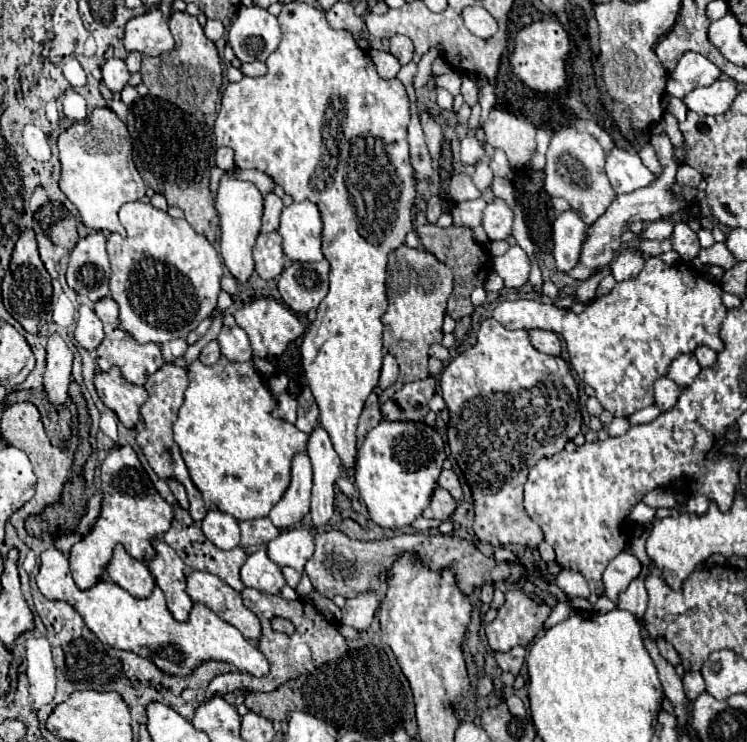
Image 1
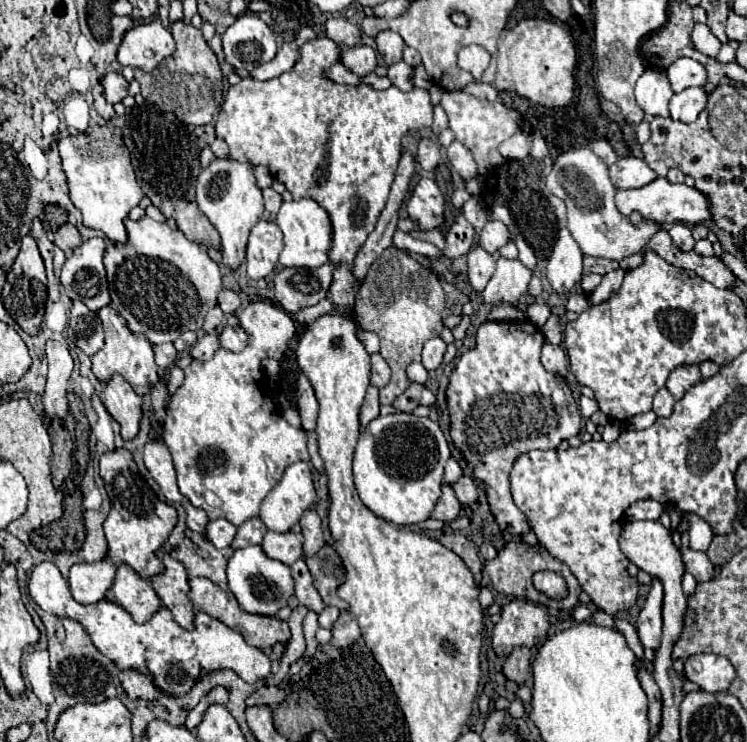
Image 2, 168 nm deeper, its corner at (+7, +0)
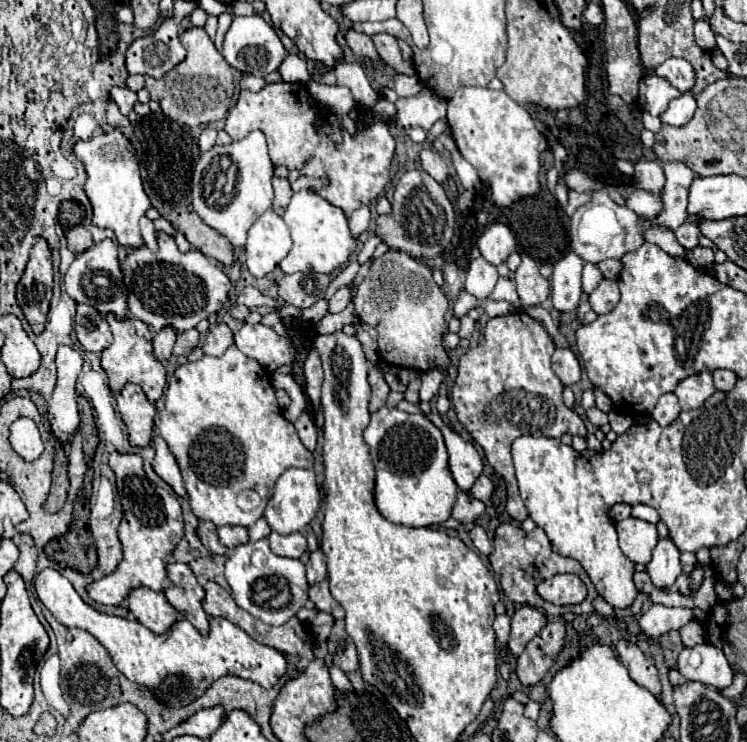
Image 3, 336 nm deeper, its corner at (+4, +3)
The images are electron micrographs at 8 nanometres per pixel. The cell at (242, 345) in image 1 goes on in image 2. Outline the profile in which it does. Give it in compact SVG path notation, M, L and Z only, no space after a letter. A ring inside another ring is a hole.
M227 326L221 336L221 348L231 350L231 352L241 352L249 344L249 336L241 326Z

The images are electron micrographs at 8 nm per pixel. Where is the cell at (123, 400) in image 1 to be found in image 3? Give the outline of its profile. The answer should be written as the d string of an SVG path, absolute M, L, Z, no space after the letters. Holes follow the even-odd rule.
M126 383L124 389L118 393L116 401L118 401L120 417L128 427L130 445L132 447L148 445L152 439L156 409L146 399L144 391L134 383Z

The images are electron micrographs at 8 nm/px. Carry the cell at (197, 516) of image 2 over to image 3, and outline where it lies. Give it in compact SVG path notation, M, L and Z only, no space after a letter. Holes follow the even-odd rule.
M200 521L198 523L198 537L200 541L212 551L212 553L226 553L228 549L218 541L218 533L216 533L216 525L212 521Z

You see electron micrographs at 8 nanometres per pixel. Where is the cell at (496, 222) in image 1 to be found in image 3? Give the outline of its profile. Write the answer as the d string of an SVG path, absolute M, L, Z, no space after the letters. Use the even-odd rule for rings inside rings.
M494 223L478 239L478 249L486 261L500 265L512 251L516 251L516 239L510 227L506 227L504 223Z

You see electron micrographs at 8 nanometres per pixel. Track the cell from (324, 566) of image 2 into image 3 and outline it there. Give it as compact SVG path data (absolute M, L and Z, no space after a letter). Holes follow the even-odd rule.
M320 581L318 585L310 585L310 591L308 591L310 599L314 601L316 609L318 611L328 611L334 615L334 619L342 619L344 617L344 609L338 605L338 601L334 601L334 597L330 595L328 591L328 581Z

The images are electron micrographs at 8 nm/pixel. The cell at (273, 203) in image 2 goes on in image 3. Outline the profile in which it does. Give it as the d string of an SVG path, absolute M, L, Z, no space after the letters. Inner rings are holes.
M274 177L272 179L272 185L274 185L274 203L272 203L272 209L282 215L286 205L290 203L290 197L292 197L292 189L290 189L290 183L288 179L280 179L280 177Z

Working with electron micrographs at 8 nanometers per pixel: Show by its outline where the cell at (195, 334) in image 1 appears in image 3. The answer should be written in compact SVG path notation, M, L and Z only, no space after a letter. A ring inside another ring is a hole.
M196 329L180 333L176 339L176 345L174 345L174 355L188 355L198 345L198 337L200 335Z

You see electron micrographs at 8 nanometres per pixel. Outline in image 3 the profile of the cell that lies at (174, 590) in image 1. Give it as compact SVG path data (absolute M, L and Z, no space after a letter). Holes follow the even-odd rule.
M168 563L166 567L170 581L174 583L164 591L170 605L180 611L202 635L208 635L208 615L202 609L204 589L198 585L196 591L196 577L192 569L184 563Z

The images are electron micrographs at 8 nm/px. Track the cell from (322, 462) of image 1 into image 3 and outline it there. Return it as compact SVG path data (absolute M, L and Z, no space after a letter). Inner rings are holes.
M314 549L310 551L310 559L306 563L306 569L308 569L308 583L318 583L322 579L326 579L326 559L324 559L324 553L322 549Z

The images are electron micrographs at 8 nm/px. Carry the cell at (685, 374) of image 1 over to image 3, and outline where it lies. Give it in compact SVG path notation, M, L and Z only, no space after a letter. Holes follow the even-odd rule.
M702 371L690 377L684 377L678 387L674 389L674 395L680 401L682 409L696 409L700 407L712 393L714 393L714 383L710 371Z

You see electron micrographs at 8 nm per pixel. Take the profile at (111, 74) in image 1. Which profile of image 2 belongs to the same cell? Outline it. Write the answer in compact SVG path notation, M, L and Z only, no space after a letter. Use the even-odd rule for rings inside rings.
M115 72L107 74L101 84L103 84L103 94L105 94L109 104L117 104L117 102L121 102L129 94L127 92L129 82L121 74L115 74Z

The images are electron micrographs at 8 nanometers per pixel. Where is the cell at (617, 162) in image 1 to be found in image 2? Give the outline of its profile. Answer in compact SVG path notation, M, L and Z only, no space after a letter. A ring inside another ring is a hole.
M635 156L619 158L613 166L609 166L609 176L615 188L643 188L657 178L645 160Z

